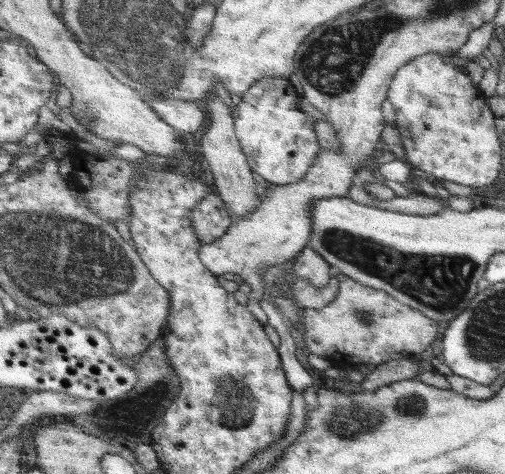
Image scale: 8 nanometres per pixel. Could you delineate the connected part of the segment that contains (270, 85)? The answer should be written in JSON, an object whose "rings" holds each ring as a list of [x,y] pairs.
{"rings":[[[264,77],[257,80],[250,90],[243,92],[241,102],[235,106],[236,132],[244,152],[247,153],[248,164],[256,168],[260,179],[274,185],[288,185],[303,180],[321,152],[322,146],[316,134],[315,118],[300,109],[298,99],[298,92],[288,78]]]}

